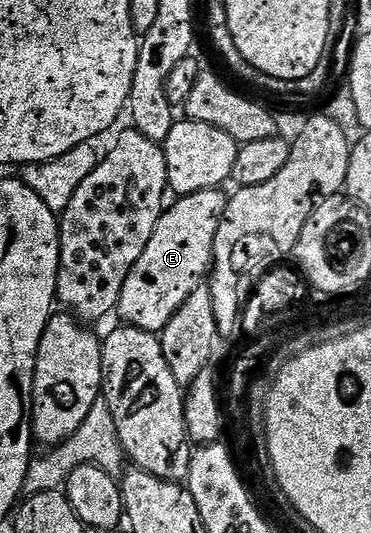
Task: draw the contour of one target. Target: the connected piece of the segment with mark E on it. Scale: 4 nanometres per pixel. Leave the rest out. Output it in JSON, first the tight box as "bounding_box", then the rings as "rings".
{"bounding_box":[117,189,228,333],"rings":[[[219,189],[198,191],[176,198],[176,203],[172,207],[170,204],[164,210],[162,217],[157,221],[157,229],[153,229],[153,237],[149,237],[149,245],[145,245],[145,253],[137,257],[133,269],[129,269],[129,277],[125,277],[125,285],[121,285],[117,315],[123,318],[120,320],[126,326],[156,333],[163,331],[165,325],[169,325],[169,317],[173,317],[173,313],[177,313],[177,309],[185,303],[185,297],[204,286],[213,262],[211,254],[217,237],[219,219],[227,207],[228,196],[222,195],[223,193]]]}

